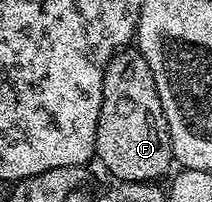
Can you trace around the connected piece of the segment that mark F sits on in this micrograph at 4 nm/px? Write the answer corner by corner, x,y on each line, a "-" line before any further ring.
136,49
118,51
105,70
95,155
114,175
112,178
122,183
161,181
170,174
169,166
174,166
171,137
159,101
159,89
151,65
147,65

